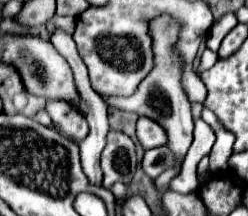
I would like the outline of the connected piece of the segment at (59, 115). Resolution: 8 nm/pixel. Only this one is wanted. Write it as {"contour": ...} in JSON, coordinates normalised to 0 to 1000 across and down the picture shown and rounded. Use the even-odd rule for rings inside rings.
{"contour":[[[194,468],[185,523],[202,532],[226,606],[290,653],[331,653],[355,625],[355,569],[315,505],[258,486],[258,468]]]}

